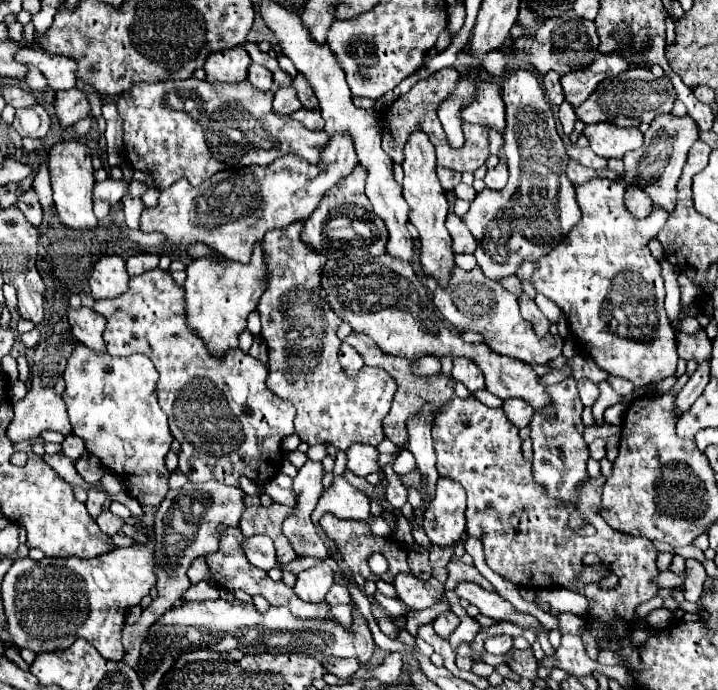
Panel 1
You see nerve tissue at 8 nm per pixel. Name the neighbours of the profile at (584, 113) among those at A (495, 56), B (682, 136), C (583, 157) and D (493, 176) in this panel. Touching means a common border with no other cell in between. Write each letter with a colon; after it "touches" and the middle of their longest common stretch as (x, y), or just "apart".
A: apart
B: touches (659, 114)
C: apart
D: apart

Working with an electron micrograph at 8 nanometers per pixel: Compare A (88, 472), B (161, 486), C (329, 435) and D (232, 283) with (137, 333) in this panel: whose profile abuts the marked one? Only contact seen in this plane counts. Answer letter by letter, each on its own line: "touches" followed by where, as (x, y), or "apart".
A: apart
B: touches (157, 383)
C: touches (281, 397)
D: touches (195, 334)

